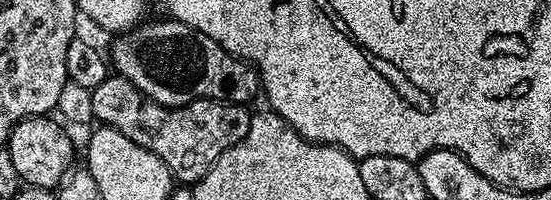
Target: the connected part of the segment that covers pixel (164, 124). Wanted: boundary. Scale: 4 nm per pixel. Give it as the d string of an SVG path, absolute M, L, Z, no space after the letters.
M110 73L99 88L91 90L91 112L102 126L123 132L127 140L135 140L139 148L155 152L163 164L181 184L196 184L204 178L208 170L219 160L227 148L239 144L249 131L250 111L235 102L218 102L215 98L197 98L186 106L164 106L151 100L131 80L122 74Z

